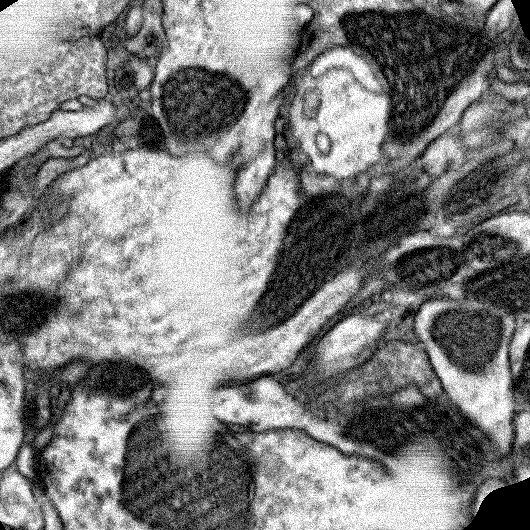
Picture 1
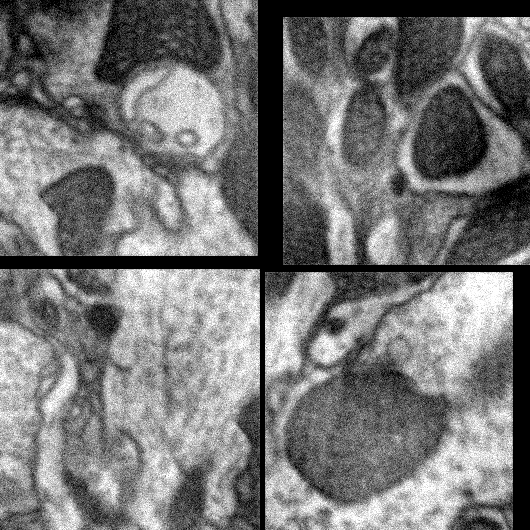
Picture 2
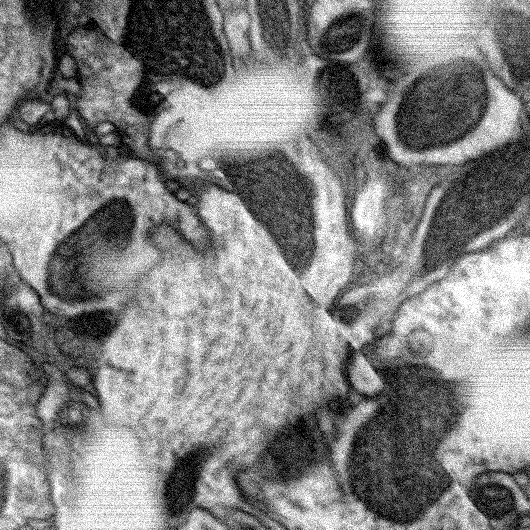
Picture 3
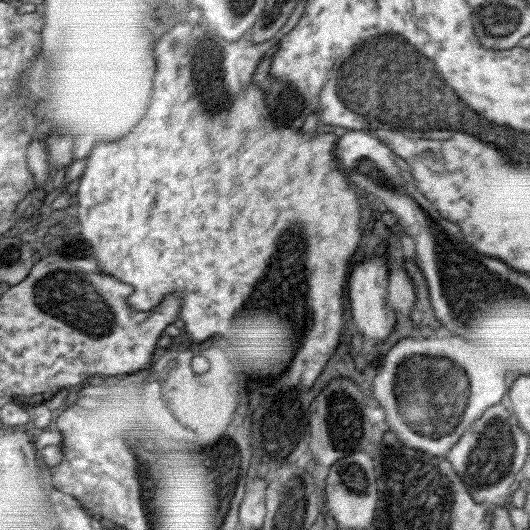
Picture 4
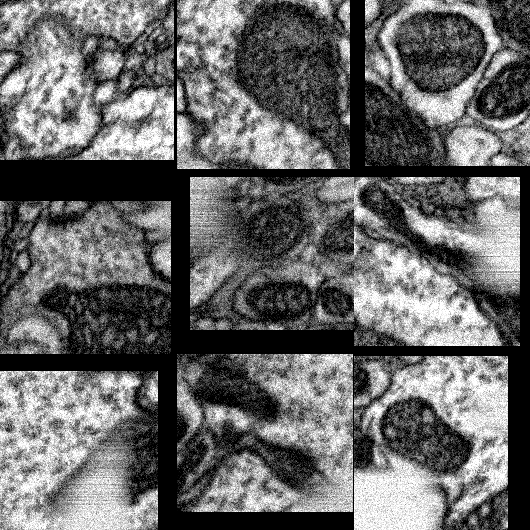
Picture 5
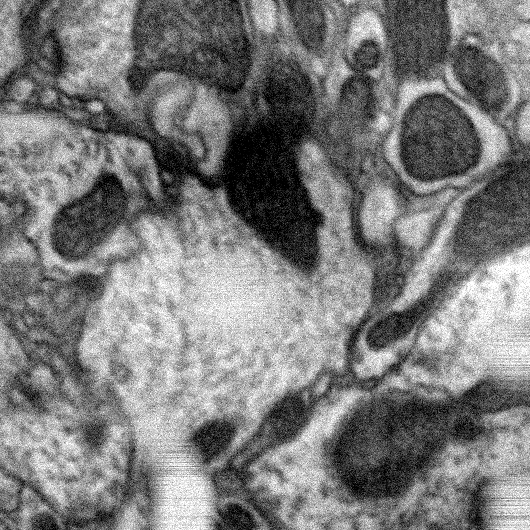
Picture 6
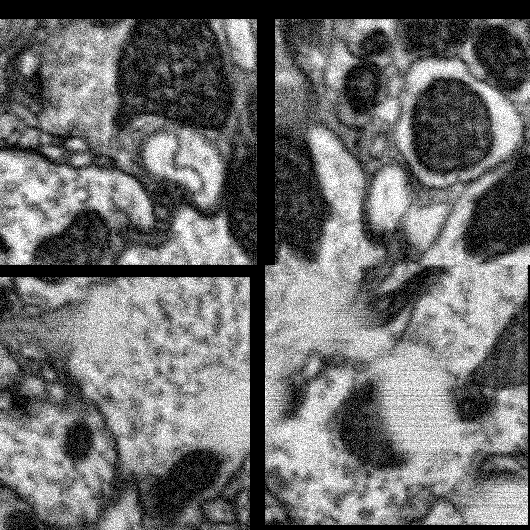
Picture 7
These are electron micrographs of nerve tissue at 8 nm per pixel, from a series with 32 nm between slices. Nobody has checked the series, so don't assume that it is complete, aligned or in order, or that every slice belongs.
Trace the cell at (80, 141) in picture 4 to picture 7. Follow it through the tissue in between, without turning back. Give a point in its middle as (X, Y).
(58, 393)

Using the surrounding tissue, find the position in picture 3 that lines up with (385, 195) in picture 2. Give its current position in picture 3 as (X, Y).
(368, 163)

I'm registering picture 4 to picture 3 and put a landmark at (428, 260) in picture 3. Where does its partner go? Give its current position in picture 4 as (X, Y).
(443, 241)

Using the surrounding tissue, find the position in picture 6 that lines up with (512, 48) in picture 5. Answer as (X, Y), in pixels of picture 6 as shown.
(444, 71)

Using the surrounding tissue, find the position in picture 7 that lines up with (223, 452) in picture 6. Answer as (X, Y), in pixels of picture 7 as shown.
(213, 484)

